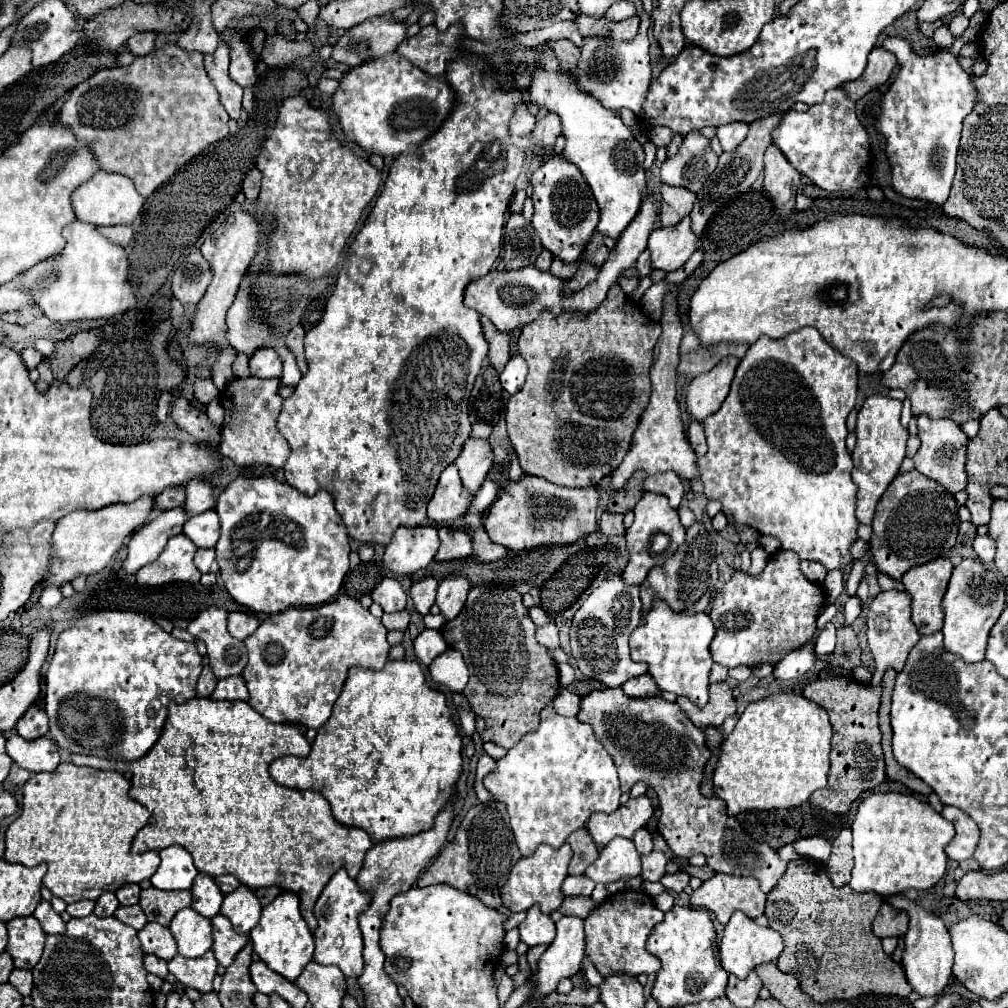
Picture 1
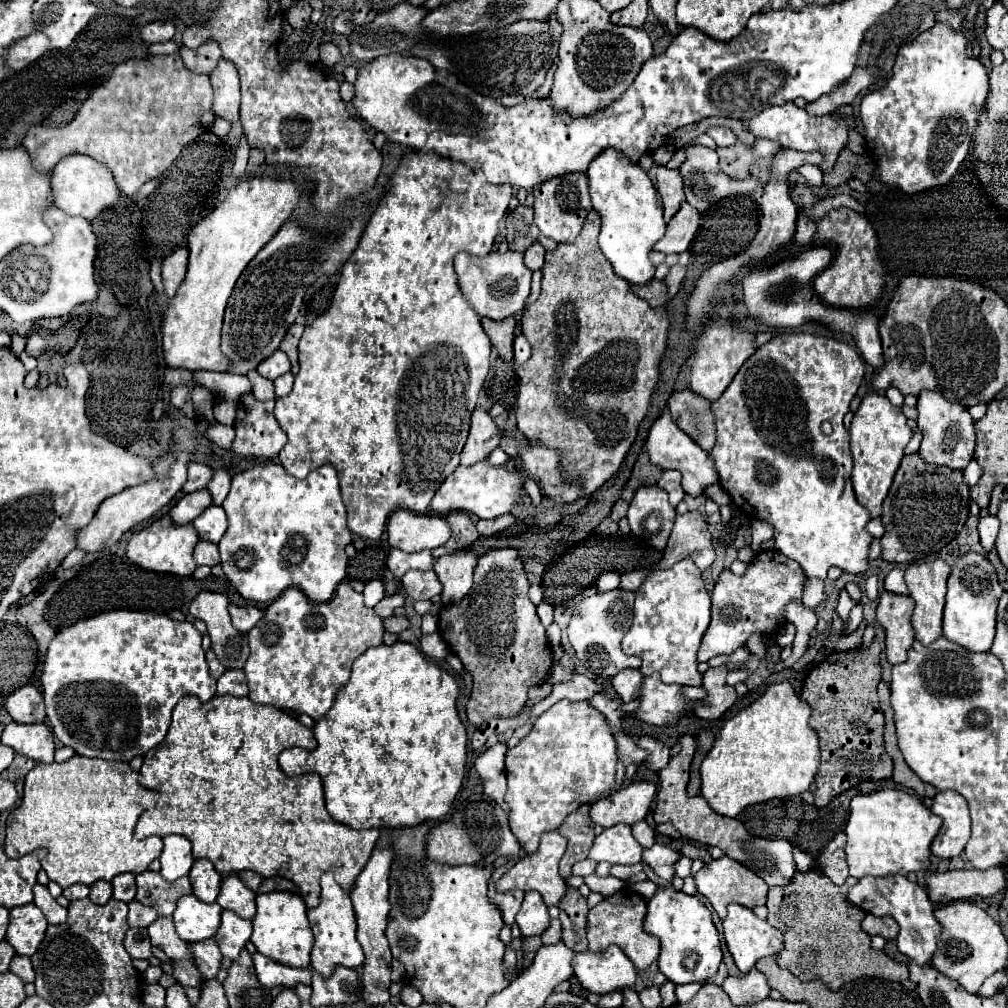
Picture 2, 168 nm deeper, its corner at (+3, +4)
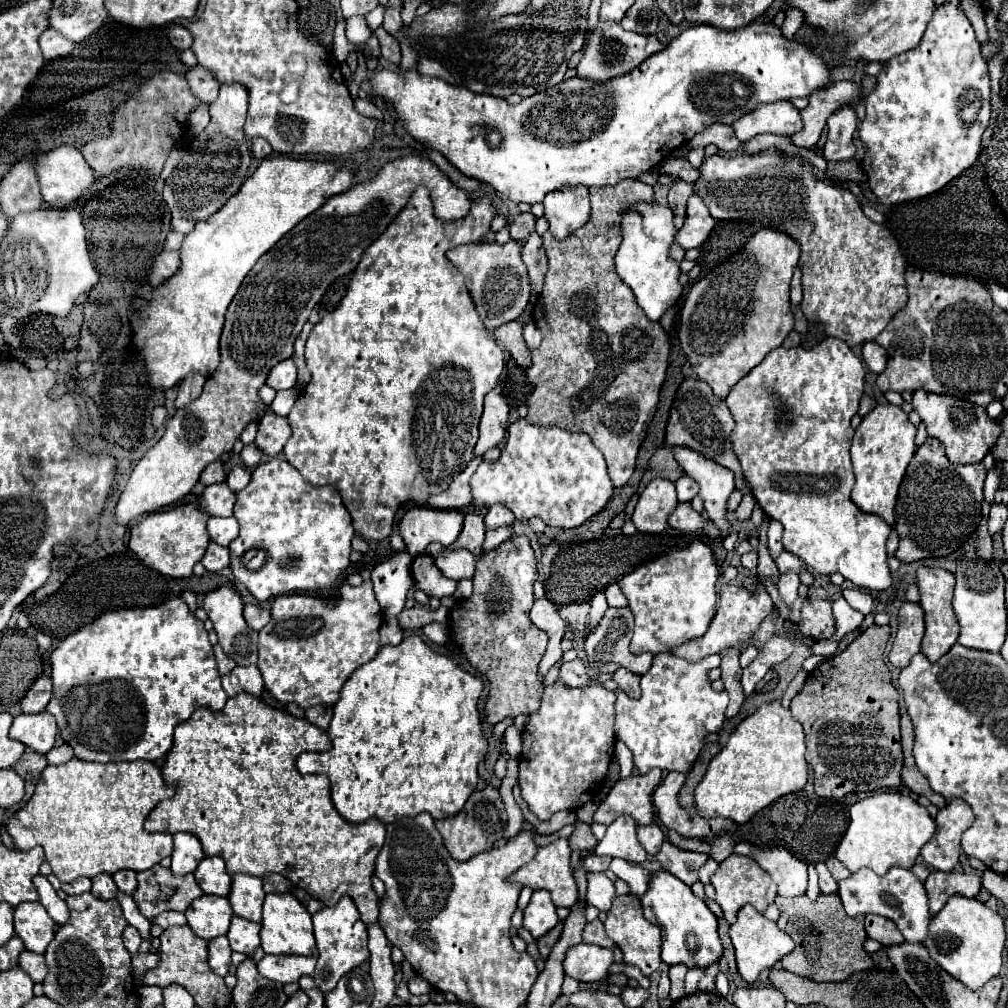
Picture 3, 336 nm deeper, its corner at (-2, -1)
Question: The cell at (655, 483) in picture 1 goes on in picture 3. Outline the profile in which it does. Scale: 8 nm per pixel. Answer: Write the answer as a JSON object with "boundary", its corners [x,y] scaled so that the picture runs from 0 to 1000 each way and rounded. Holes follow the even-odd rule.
{"boundary":[[[677,471],[673,477],[671,477],[671,487],[673,487],[673,497],[679,499],[679,497],[687,497],[692,489],[692,479],[683,473],[683,471]]]}

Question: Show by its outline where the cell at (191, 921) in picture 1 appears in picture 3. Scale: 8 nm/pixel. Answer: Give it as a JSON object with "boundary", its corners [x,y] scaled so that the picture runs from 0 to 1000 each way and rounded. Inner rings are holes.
{"boundary":[[[200,888],[192,892],[192,896],[188,896],[188,900],[185,902],[185,912],[190,924],[206,934],[226,924],[230,908],[232,904],[226,890],[216,888]]]}

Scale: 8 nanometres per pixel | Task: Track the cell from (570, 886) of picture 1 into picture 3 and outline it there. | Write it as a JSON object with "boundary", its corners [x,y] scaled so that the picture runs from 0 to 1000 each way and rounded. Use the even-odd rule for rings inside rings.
{"boundary":[[[587,846],[587,848],[583,848],[583,850],[579,852],[579,860],[581,860],[581,864],[595,866],[595,864],[601,864],[601,862],[603,862],[605,854],[607,854],[607,850],[595,850],[595,848]]]}

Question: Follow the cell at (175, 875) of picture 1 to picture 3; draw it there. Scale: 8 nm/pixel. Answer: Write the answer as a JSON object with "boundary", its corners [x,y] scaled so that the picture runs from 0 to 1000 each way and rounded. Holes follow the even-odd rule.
{"boundary":[[[173,826],[173,844],[171,844],[171,866],[185,868],[190,866],[196,856],[202,852],[200,838],[190,826]]]}

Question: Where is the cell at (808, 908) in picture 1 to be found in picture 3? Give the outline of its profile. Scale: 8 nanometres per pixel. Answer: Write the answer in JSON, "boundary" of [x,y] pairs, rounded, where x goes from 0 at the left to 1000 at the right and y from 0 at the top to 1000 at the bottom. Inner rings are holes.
{"boundary":[[[831,886],[813,888],[812,894],[804,894],[800,888],[794,890],[770,890],[774,902],[772,920],[786,930],[790,936],[788,943],[774,951],[776,961],[802,969],[806,973],[837,973],[849,963],[865,959],[863,947],[855,936],[859,932],[857,908],[841,910],[835,902]]]}

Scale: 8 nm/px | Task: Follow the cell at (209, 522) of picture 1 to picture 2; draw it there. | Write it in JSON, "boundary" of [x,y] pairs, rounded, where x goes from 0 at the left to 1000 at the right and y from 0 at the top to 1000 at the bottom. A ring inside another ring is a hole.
{"boundary":[[[207,502],[207,506],[201,506],[201,510],[191,516],[191,522],[199,536],[207,536],[215,540],[225,526],[223,506],[219,502]]]}

